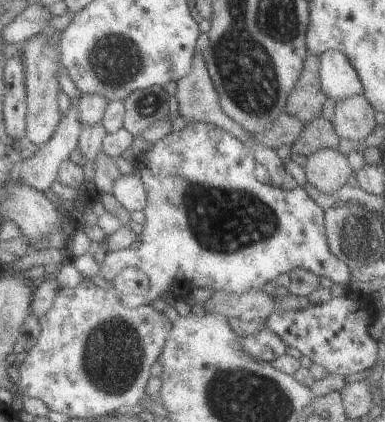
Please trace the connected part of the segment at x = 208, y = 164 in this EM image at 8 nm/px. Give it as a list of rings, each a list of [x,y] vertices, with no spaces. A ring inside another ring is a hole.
[[[191,121],[187,123],[179,131],[170,131],[161,137],[159,141],[151,143],[149,151],[140,153],[135,159],[135,175],[141,180],[143,189],[146,191],[146,204],[142,207],[141,213],[144,215],[141,233],[137,235],[137,247],[134,250],[115,252],[105,252],[105,257],[100,264],[98,264],[98,274],[102,279],[102,284],[109,286],[108,282],[117,275],[117,272],[123,269],[125,266],[133,266],[137,269],[143,269],[144,274],[148,279],[157,279],[157,273],[163,275],[163,271],[167,275],[171,275],[171,279],[175,283],[181,283],[181,281],[187,281],[190,283],[190,287],[207,287],[209,289],[221,290],[227,293],[240,294],[249,289],[259,289],[263,287],[267,281],[273,281],[277,275],[281,273],[289,273],[292,269],[304,269],[310,271],[319,277],[325,277],[332,283],[339,283],[342,287],[346,287],[347,283],[351,279],[350,269],[335,257],[325,241],[325,234],[323,229],[323,209],[316,205],[309,195],[305,192],[304,188],[295,186],[293,189],[284,190],[277,187],[273,187],[270,184],[259,183],[252,174],[252,169],[255,165],[253,159],[253,147],[243,145],[241,141],[235,139],[232,135],[229,135],[226,131],[223,131],[220,127],[207,124],[205,122]]]

